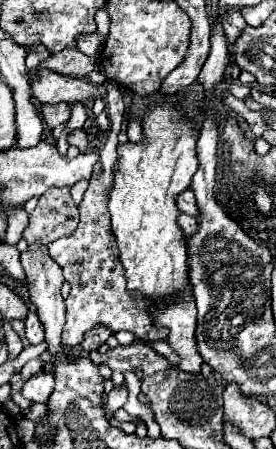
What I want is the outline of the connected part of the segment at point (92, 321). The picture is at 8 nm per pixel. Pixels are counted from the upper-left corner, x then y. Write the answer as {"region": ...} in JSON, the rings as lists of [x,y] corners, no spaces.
{"region":[[[106,80],[106,103],[111,122],[111,132],[107,138],[105,148],[101,150],[101,174],[89,182],[83,202],[79,204],[81,222],[77,230],[69,238],[59,238],[47,246],[49,256],[61,266],[65,280],[71,284],[69,298],[65,300],[65,324],[63,327],[63,344],[77,346],[83,342],[83,336],[93,326],[101,324],[111,332],[133,332],[139,340],[145,342],[165,342],[165,330],[153,326],[153,318],[149,318],[149,304],[145,298],[137,298],[137,294],[127,292],[125,270],[119,262],[117,242],[111,232],[109,212],[107,212],[107,198],[113,188],[113,174],[115,174],[115,160],[117,160],[117,134],[121,130],[125,105],[119,90],[120,85]]]}

